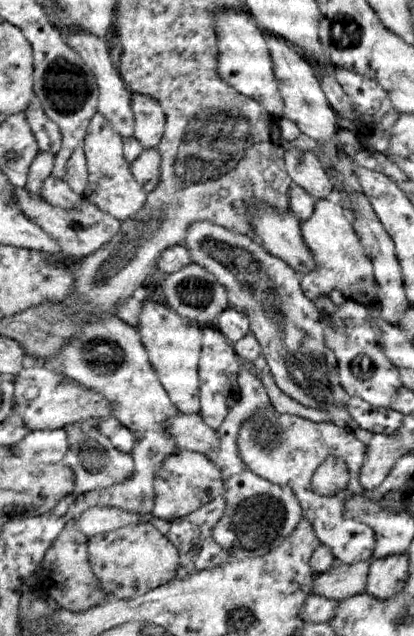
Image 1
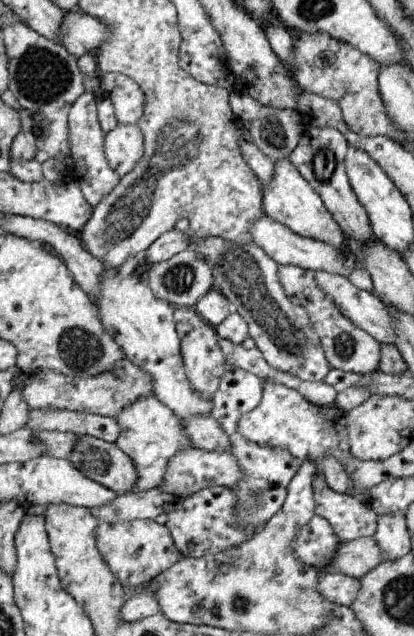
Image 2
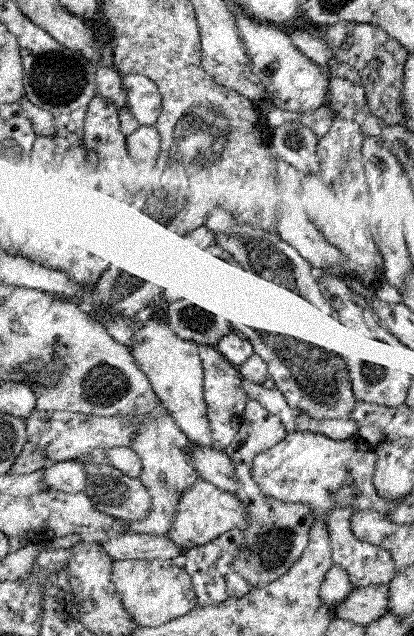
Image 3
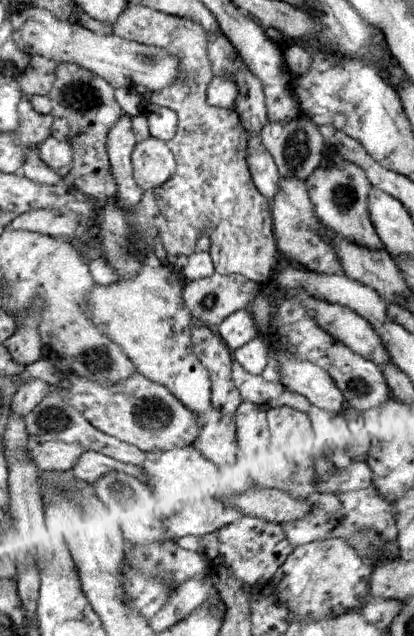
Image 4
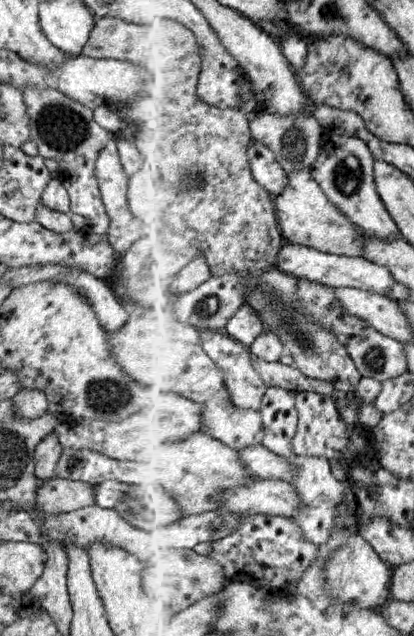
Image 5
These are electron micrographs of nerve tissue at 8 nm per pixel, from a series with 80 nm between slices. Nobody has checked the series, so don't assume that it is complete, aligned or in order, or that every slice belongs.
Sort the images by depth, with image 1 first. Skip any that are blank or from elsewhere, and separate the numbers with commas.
1, 3, 2, 5, 4

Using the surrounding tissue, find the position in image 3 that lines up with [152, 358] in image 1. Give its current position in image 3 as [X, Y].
[157, 381]

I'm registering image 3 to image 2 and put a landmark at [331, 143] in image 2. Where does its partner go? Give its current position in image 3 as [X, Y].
[352, 136]

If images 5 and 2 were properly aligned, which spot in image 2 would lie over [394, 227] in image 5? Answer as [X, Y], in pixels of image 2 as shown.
[363, 213]

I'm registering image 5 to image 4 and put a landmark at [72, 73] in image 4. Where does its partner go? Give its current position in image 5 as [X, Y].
[48, 105]

